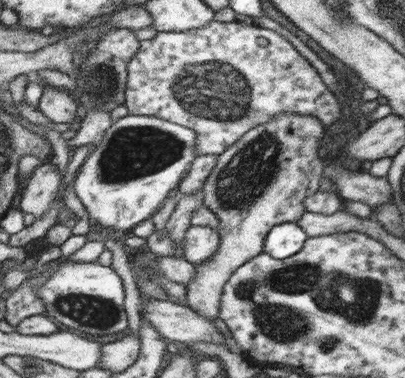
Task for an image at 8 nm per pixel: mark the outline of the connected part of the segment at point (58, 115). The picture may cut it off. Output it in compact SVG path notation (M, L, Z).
M46 88L40 98L39 109L53 123L66 123L71 126L73 120L78 120L79 105L69 94L61 92L59 89Z

